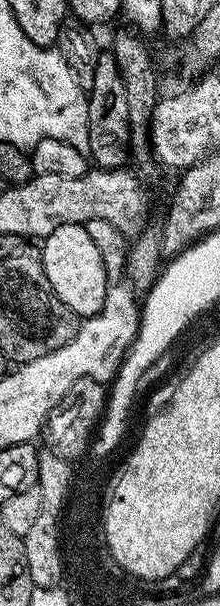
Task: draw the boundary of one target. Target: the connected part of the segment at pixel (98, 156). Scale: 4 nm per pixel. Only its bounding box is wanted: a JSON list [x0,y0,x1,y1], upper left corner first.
[88,53,132,171]

